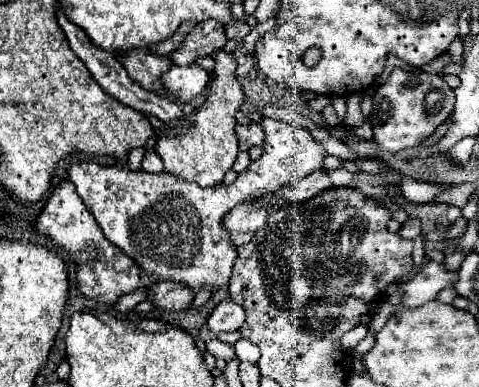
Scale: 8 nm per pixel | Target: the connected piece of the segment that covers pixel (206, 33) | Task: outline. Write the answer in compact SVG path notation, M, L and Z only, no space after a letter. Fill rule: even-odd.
M207 19L199 25L195 25L183 39L181 49L175 49L169 53L169 59L173 65L189 65L197 57L207 57L215 51L219 51L227 43L225 39L225 29L213 21Z

